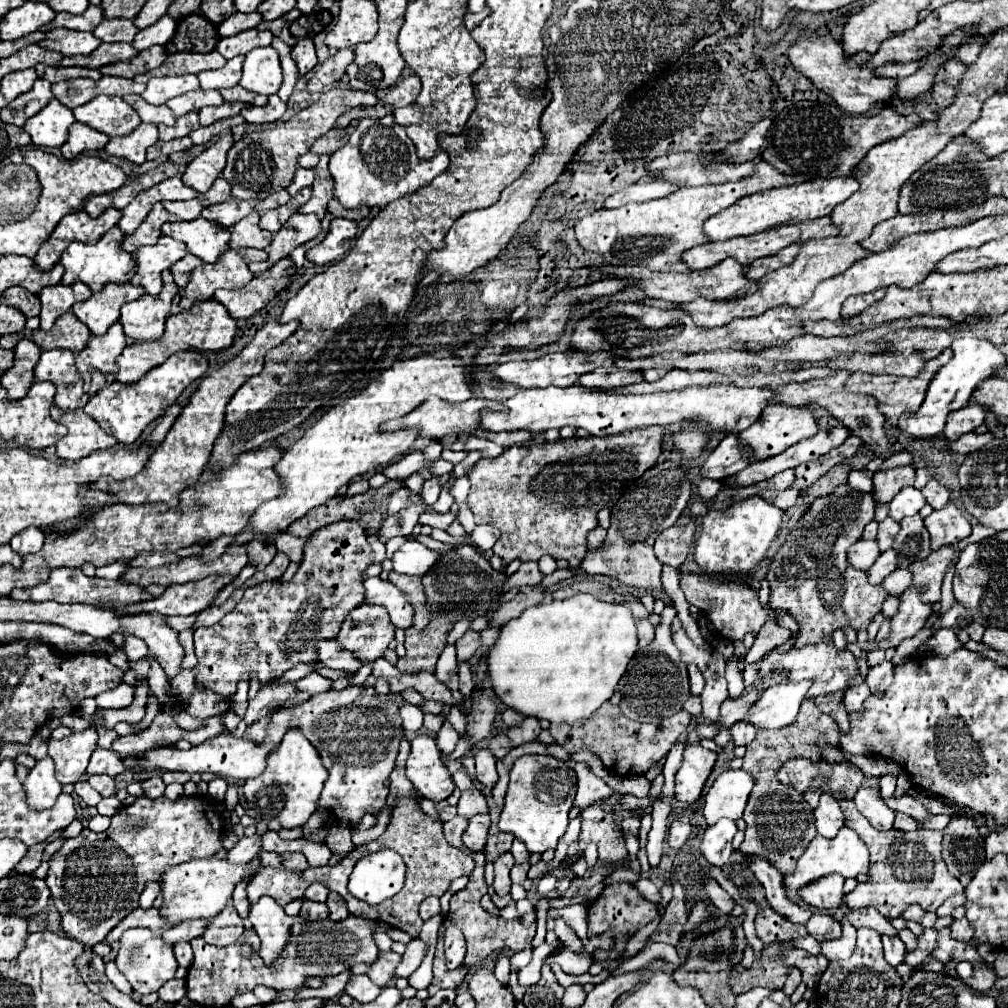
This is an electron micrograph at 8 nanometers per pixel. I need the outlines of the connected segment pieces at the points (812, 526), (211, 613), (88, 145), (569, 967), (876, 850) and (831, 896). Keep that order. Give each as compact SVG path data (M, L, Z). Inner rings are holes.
M838 487L838 491L832 491L832 495L826 495L826 499L818 499L806 515L798 519L794 529L786 535L786 541L780 545L776 555L772 557L772 563L768 567L766 579L770 583L770 607L788 611L802 627L800 635L796 637L796 647L802 647L804 643L818 643L832 637L832 631L838 627L852 627L854 631L866 629L874 615L882 611L882 603L886 601L886 591L882 585L870 585L864 571L856 571L846 561L846 549L854 545L860 537L864 527L874 519L874 501L870 493L860 493L846 487Z
M238 589L238 591L234 591L234 595L232 595L228 601L224 601L222 605L218 605L218 607L208 607L208 609L204 609L202 613L198 613L196 623L194 623L194 629L204 627L204 625L218 623L226 613L230 613L230 611L236 607L238 599L240 599L240 589Z
M74 123L70 127L70 135L68 141L60 147L64 159L74 159L76 155L84 153L84 151L98 151L104 149L106 143L110 141L108 135L102 135L100 131L94 131L88 125L82 123Z
M592 937L592 939L586 941L582 955L572 953L568 949L562 949L560 953L550 955L544 963L548 965L558 963L562 967L562 971L568 973L568 975L584 975L584 973L588 973L588 969L592 965L592 951L596 947L598 947L598 937Z
M838 801L844 817L846 827L854 829L860 839L868 845L870 851L870 869L868 869L868 881L858 883L852 893L846 895L846 905L850 909L862 909L862 907L874 907L884 917L892 919L898 917L908 905L918 903L924 911L936 911L948 897L956 893L964 893L964 887L958 879L954 879L946 863L942 861L942 831L928 831L928 829L916 829L916 831L876 831L866 817L860 815L860 811L854 807L852 801Z
M824 875L822 879L816 879L814 883L802 887L798 891L798 897L818 909L834 909L842 903L842 885L844 877L842 875Z

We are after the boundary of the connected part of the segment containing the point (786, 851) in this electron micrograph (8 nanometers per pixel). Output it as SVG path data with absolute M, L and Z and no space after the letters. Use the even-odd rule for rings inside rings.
M805 699L800 707L796 720L782 729L762 729L756 733L756 739L746 747L744 769L754 775L754 791L750 793L750 803L744 811L746 821L746 837L740 845L740 853L758 855L778 867L782 873L790 873L794 869L796 859L802 855L806 845L816 837L814 815L804 795L778 783L776 771L788 759L806 757L812 761L820 759L818 737L838 737L838 725L830 715L824 715L816 707L812 699Z

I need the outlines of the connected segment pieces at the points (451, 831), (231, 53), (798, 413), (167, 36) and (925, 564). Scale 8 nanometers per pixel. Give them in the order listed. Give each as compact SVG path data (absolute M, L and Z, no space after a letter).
M456 815L454 819L446 821L444 823L444 833L446 833L446 839L448 842L455 847L462 848L464 845L462 844L462 831L466 829L468 826L468 821L466 819L462 819L460 815Z
M250 29L250 31L242 31L242 33L234 35L234 37L220 39L218 45L216 45L216 51L224 59L232 59L236 55L246 55L254 47L266 47L266 45L272 43L272 39L274 39L274 35L270 35L270 31Z
M766 405L762 415L758 417L756 423L752 423L746 431L736 433L738 439L742 439L742 443L750 445L754 455L758 455L760 459L770 459L774 455L780 455L782 451L786 451L788 447L800 443L802 439L812 437L818 431L816 419L810 411L810 407L786 407L786 405Z
M164 15L160 21L156 21L152 27L146 27L138 31L132 45L136 51L144 51L152 45L166 45L176 31L176 21L170 15Z
M946 545L946 547L940 547L938 551L932 551L926 559L916 561L908 567L908 571L912 573L912 583L922 591L924 603L932 605L940 601L942 577L954 553L956 553L956 547Z

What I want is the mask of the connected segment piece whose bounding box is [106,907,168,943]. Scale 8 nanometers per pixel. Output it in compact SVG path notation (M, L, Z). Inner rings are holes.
M138 907L134 913L126 915L126 919L122 919L122 923L118 923L118 927L114 927L114 931L110 931L110 935L106 935L106 943L118 941L120 935L124 931L132 929L132 927L146 927L146 929L150 929L154 933L162 933L168 927L168 923L166 923L166 919L162 919L158 915L158 909L154 909L154 907L150 907L150 909Z

